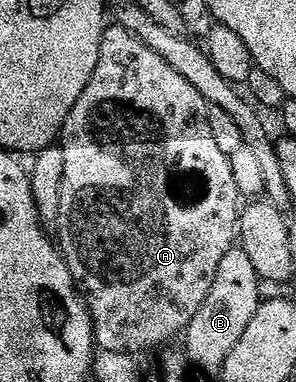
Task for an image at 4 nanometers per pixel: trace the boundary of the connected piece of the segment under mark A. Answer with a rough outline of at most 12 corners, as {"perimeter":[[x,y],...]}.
{"perimeter":[[124,27],[63,122],[99,351],[180,338],[236,246],[209,104]]}

